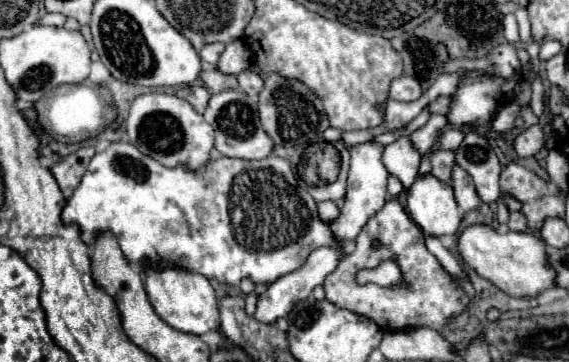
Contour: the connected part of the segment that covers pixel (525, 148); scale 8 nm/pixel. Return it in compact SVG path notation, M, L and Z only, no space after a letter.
M535 124L535 126L529 126L527 130L523 130L515 138L513 148L515 148L519 158L531 158L543 148L543 142L545 142L543 140L543 128L539 124Z

